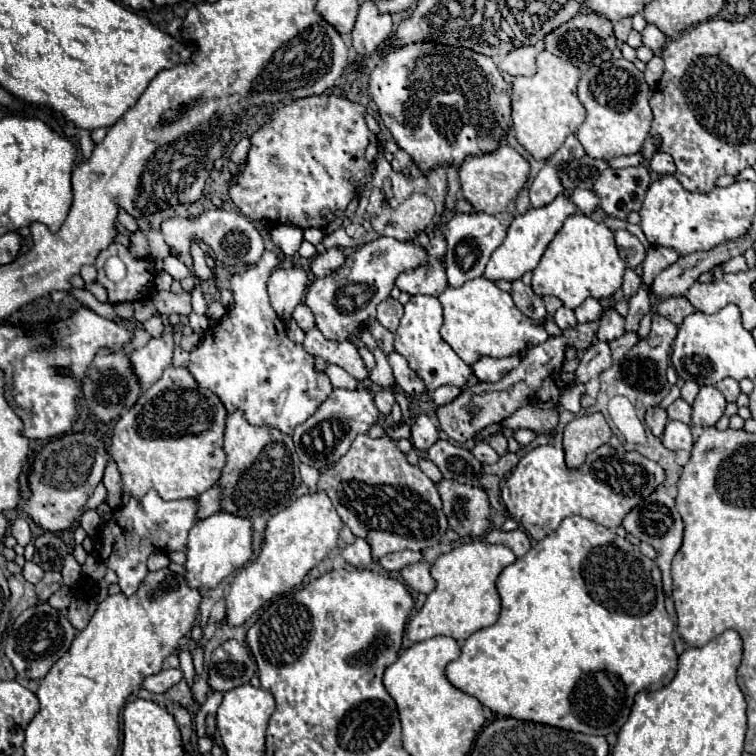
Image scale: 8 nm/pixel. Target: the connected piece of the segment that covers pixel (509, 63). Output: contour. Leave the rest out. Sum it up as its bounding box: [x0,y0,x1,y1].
[500,47,536,77]

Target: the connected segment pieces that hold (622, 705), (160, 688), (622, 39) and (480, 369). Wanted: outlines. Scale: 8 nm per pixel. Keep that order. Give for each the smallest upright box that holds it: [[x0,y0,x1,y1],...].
[[446,515,678,735],[144,667,184,693],[614,17,632,43],[472,357,520,383]]

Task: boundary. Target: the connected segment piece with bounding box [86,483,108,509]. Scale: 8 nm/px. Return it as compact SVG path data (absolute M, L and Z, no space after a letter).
M100 483L98 487L96 487L96 491L92 493L92 497L88 499L88 503L86 503L86 509L90 509L90 507L98 507L100 503L104 503L106 501L106 497L108 497L108 491L106 491L106 487Z

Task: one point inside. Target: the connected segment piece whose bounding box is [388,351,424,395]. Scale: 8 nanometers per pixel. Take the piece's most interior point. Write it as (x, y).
(407, 381)

